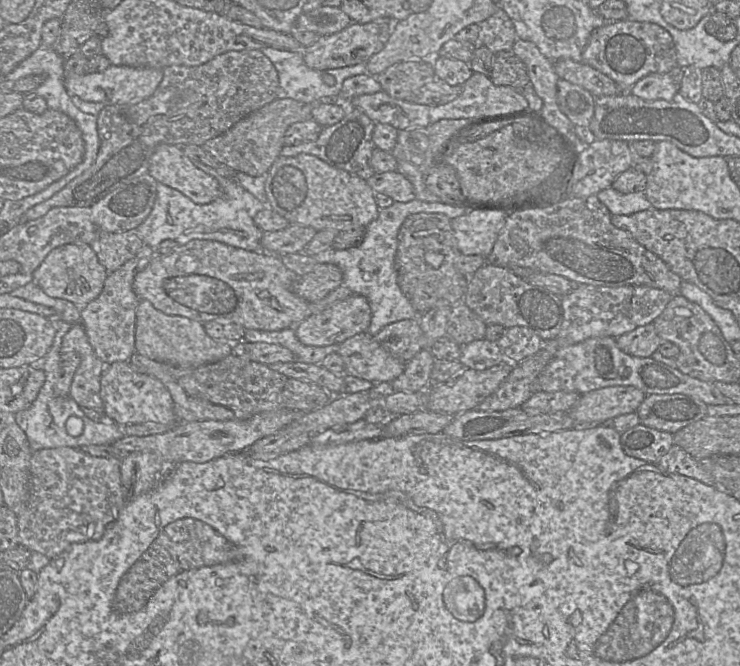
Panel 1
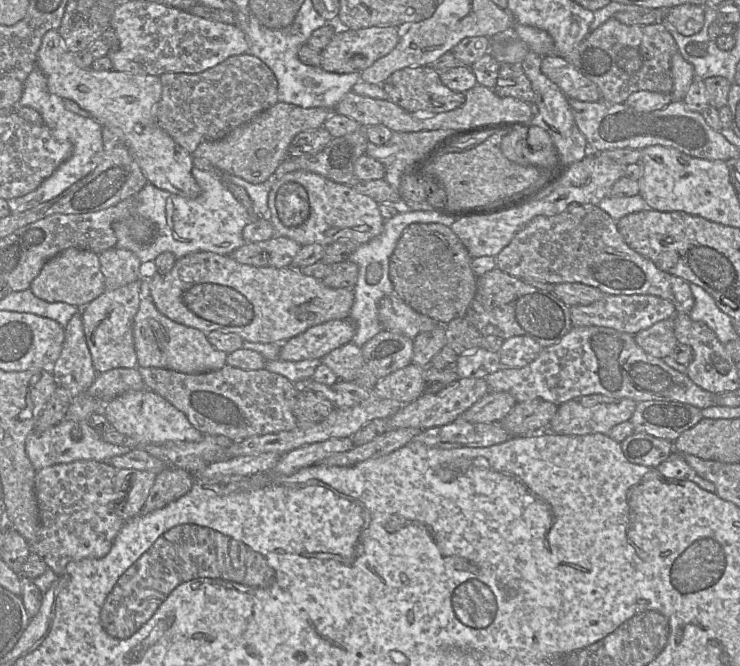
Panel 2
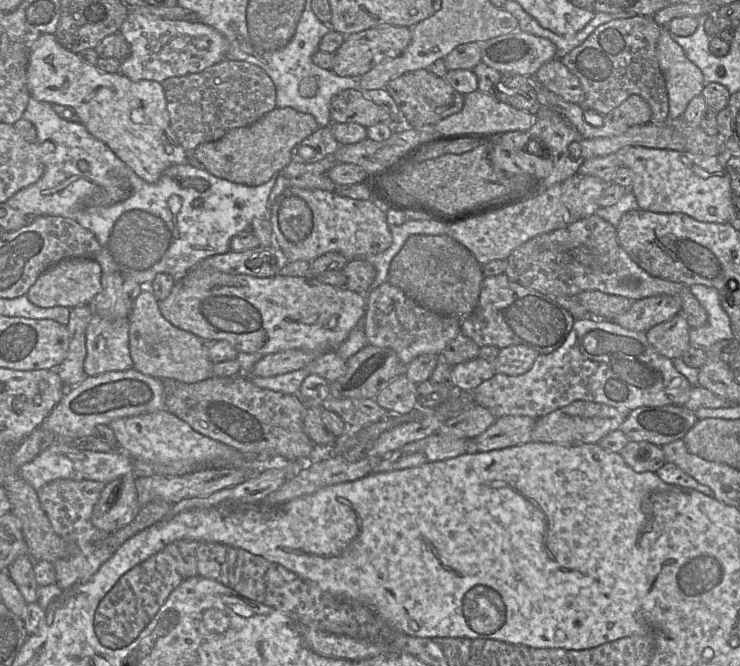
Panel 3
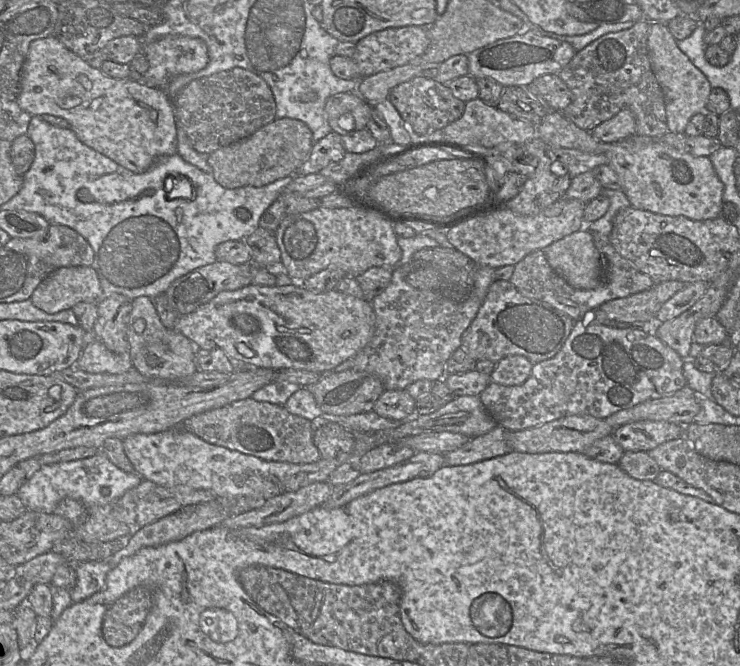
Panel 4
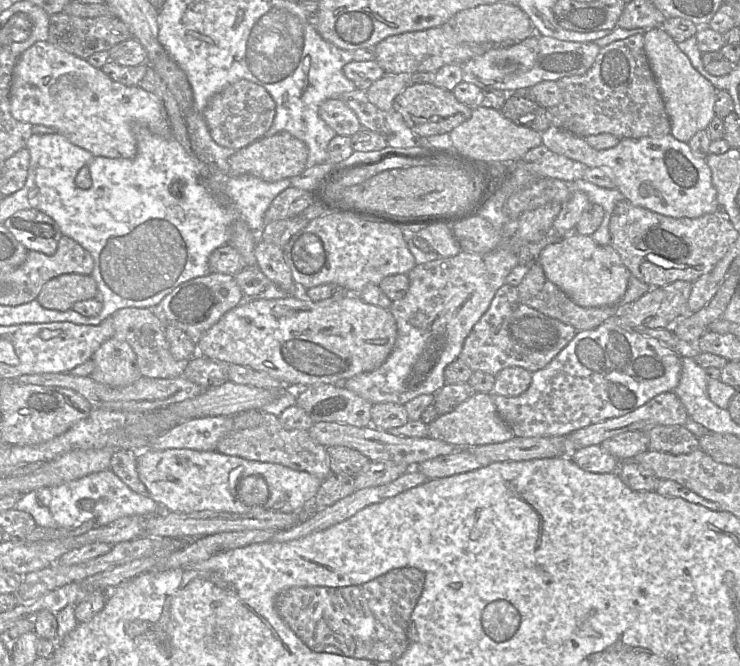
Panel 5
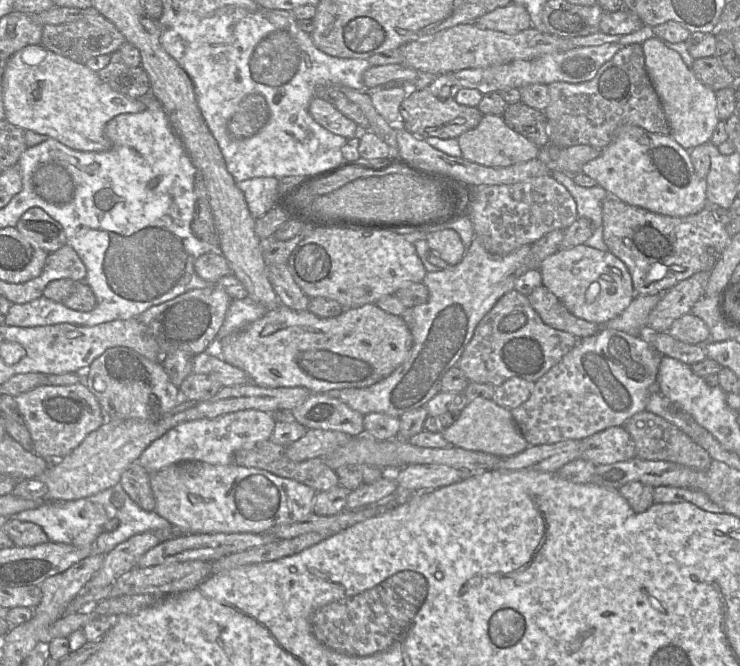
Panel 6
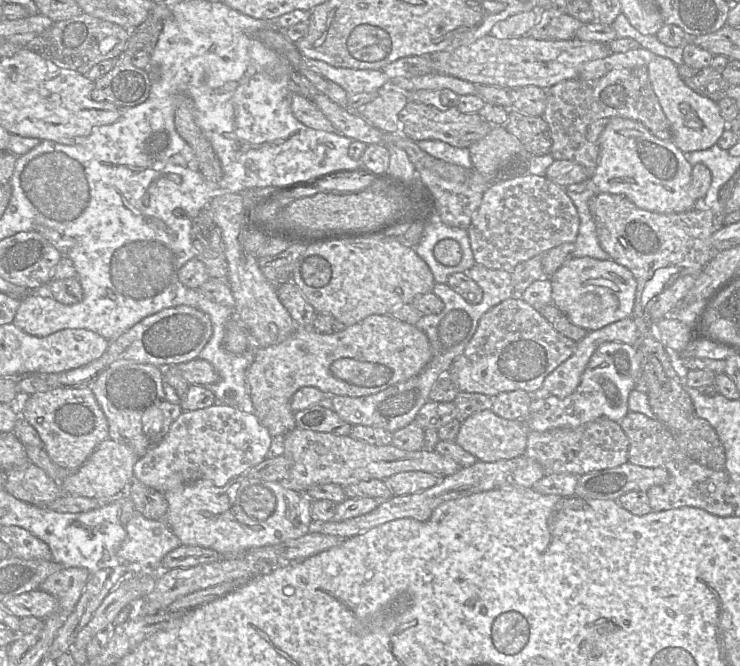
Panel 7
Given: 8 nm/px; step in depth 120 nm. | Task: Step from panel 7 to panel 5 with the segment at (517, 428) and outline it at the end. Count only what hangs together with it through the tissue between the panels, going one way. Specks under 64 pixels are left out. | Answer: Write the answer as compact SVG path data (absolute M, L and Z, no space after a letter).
M475 392L467 400L455 406L451 412L439 415L428 424L428 437L460 448L504 442L514 436L511 427L498 414L492 394L481 392Z

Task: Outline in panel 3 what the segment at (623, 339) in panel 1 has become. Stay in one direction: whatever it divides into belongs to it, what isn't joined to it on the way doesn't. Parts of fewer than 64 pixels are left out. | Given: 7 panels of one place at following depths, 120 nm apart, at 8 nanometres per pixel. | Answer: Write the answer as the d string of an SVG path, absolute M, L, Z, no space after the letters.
M682 313L659 323L645 332L648 342L661 355L669 358L682 358L690 346L690 326Z

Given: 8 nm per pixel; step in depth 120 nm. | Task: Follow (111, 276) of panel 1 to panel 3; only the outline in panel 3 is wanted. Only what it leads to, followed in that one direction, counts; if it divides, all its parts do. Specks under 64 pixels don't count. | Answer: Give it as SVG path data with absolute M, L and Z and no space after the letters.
M94 314L87 326L86 349L86 376L134 368L129 350L129 317L107 320Z

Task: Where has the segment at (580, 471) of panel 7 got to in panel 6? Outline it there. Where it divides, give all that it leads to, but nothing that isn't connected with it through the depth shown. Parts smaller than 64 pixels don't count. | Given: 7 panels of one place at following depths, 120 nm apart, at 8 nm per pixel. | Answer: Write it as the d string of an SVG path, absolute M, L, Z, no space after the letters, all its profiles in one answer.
M612 426L580 440L579 458L596 466L630 460L635 455L635 444L623 426Z

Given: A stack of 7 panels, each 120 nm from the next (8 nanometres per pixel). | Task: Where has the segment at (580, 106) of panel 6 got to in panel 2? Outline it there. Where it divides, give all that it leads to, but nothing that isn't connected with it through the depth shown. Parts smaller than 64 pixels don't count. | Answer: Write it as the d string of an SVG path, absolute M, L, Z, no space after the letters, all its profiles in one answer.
M610 18L590 32L565 59L597 85L601 101L620 104L637 91L670 94L671 58L677 51L674 39L661 23L626 25Z

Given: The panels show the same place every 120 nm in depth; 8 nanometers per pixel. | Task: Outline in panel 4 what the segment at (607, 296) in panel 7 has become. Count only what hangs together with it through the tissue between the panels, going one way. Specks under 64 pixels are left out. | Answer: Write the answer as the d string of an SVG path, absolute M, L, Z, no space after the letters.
M587 229L573 232L543 251L551 268L572 287L588 290L603 283L603 258Z

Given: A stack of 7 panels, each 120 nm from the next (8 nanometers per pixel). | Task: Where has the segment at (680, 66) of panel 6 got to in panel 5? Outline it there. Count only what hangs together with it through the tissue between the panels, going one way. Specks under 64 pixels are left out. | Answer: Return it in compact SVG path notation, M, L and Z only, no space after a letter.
M661 27L646 29L644 51L670 121L670 134L680 142L688 143L698 131L706 130L715 117L718 90L694 69L688 57Z

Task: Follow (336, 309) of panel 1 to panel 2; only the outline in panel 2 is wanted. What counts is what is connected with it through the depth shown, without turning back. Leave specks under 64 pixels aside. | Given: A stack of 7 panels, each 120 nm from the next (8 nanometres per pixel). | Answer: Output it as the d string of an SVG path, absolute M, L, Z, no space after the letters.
M349 318L312 326L284 342L279 358L285 361L321 359L332 350L352 341L355 326Z

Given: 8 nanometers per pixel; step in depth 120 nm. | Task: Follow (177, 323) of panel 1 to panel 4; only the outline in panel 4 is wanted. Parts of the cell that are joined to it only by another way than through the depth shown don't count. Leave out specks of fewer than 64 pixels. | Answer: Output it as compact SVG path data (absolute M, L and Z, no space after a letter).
M141 296L132 301L127 322L129 357L133 367L150 379L179 380L195 373L197 348L182 333L166 328L158 316L154 300Z

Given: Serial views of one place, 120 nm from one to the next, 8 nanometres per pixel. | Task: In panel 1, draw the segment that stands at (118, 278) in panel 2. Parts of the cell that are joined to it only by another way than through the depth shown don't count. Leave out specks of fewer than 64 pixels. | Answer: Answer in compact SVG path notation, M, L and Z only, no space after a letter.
M134 230L121 233L99 231L90 244L108 273L132 259L143 245L143 241Z

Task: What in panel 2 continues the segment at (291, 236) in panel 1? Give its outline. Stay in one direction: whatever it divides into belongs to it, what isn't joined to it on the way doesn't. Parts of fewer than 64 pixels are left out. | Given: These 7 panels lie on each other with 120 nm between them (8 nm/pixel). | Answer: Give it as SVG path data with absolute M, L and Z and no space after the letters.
M280 235L259 242L246 243L230 256L241 264L255 267L289 267L301 249L296 241Z

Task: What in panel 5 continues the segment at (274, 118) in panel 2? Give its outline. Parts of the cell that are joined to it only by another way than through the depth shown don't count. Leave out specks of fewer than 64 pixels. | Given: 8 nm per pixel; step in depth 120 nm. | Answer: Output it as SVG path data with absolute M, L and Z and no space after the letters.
M286 131L272 136L263 136L251 144L235 150L228 158L230 176L253 175L267 182L291 178L304 171L308 157L306 144Z

